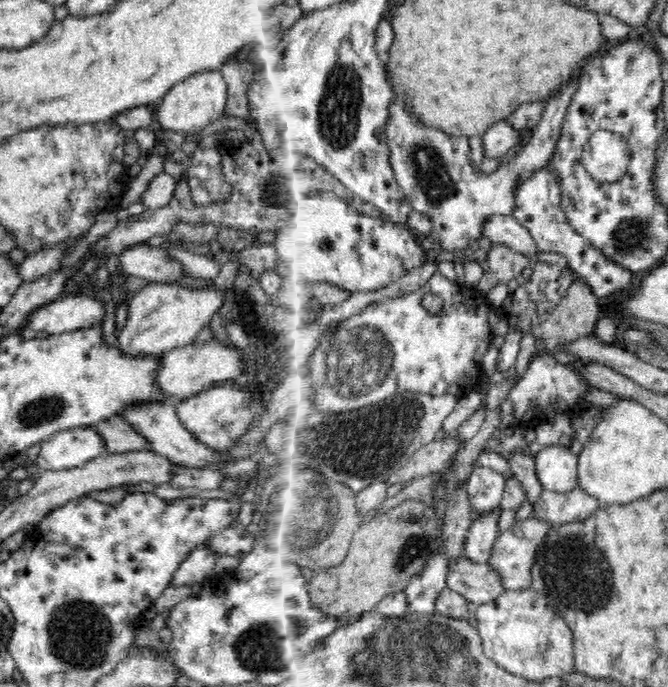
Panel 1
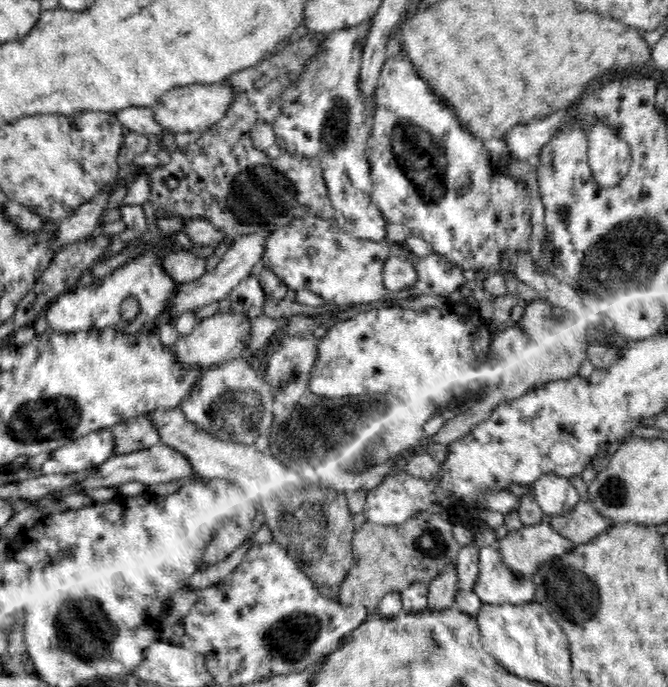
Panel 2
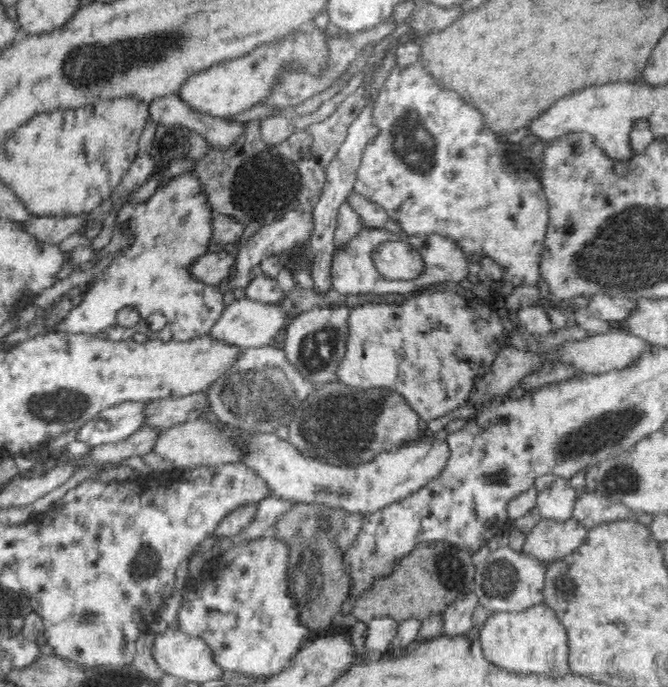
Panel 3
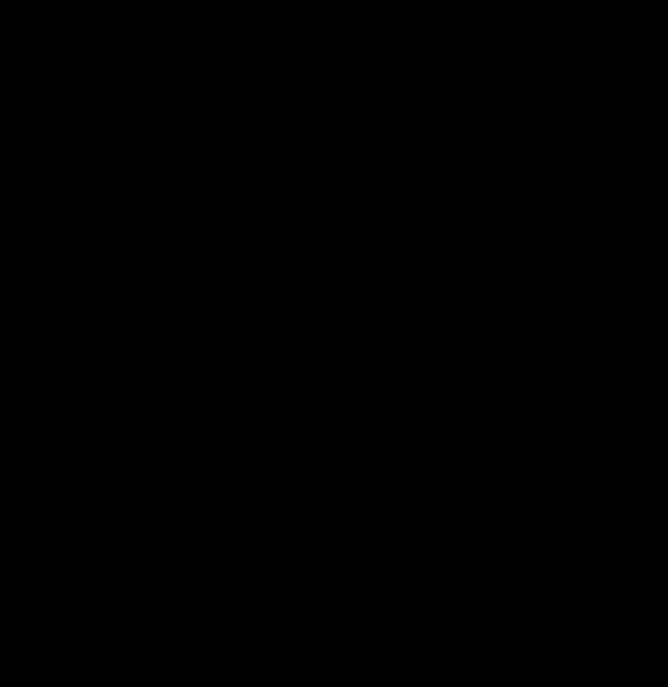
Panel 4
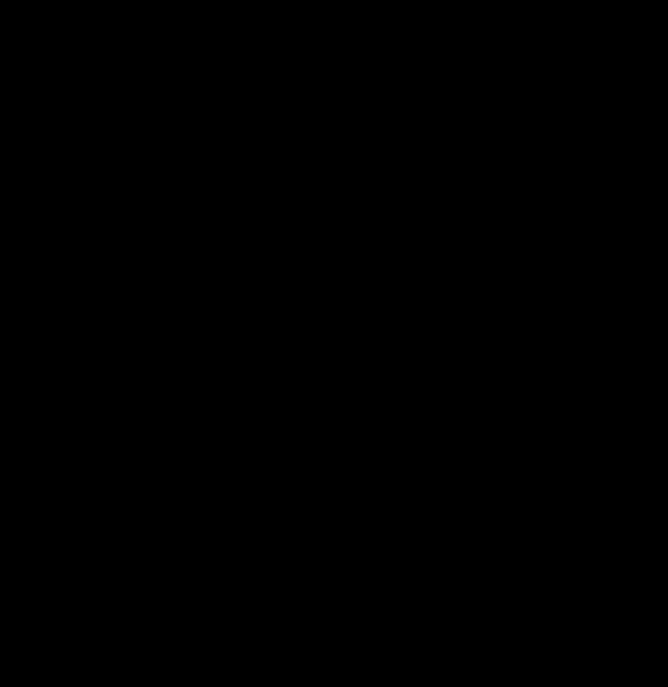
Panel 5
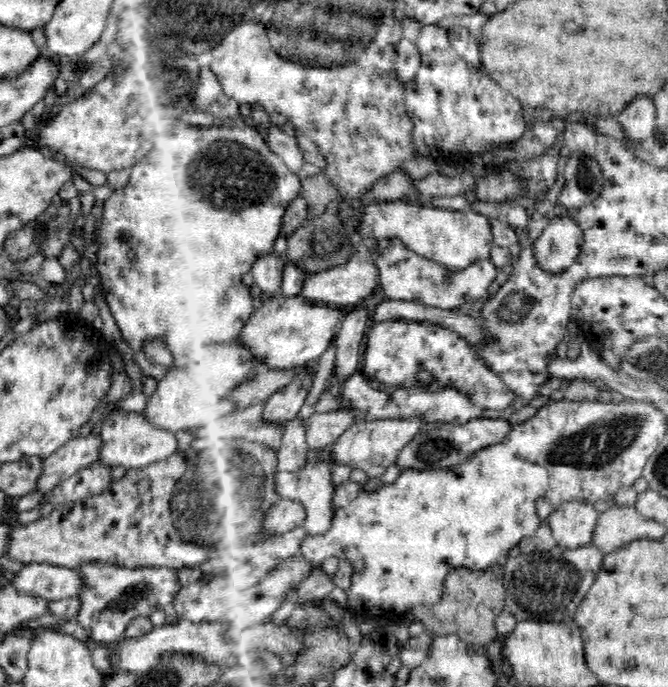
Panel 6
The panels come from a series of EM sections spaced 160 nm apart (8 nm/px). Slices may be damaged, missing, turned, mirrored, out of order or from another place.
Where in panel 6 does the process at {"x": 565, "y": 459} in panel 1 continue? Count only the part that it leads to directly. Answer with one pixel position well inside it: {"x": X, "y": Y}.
{"x": 574, "y": 526}

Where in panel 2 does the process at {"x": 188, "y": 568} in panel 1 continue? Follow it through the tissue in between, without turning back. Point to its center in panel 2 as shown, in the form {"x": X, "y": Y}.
{"x": 235, "y": 534}

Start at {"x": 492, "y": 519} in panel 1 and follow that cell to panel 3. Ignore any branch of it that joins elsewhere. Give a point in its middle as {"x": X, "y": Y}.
{"x": 458, "y": 620}

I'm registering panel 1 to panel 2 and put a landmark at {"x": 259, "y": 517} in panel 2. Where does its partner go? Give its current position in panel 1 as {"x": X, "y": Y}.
{"x": 259, "y": 532}

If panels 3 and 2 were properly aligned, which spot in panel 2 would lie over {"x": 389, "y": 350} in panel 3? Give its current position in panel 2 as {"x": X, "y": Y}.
{"x": 383, "y": 360}

